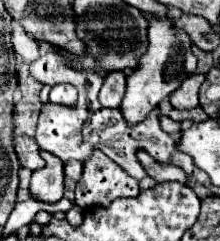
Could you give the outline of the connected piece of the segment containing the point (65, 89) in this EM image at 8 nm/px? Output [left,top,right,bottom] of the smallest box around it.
[49,85,77,105]

